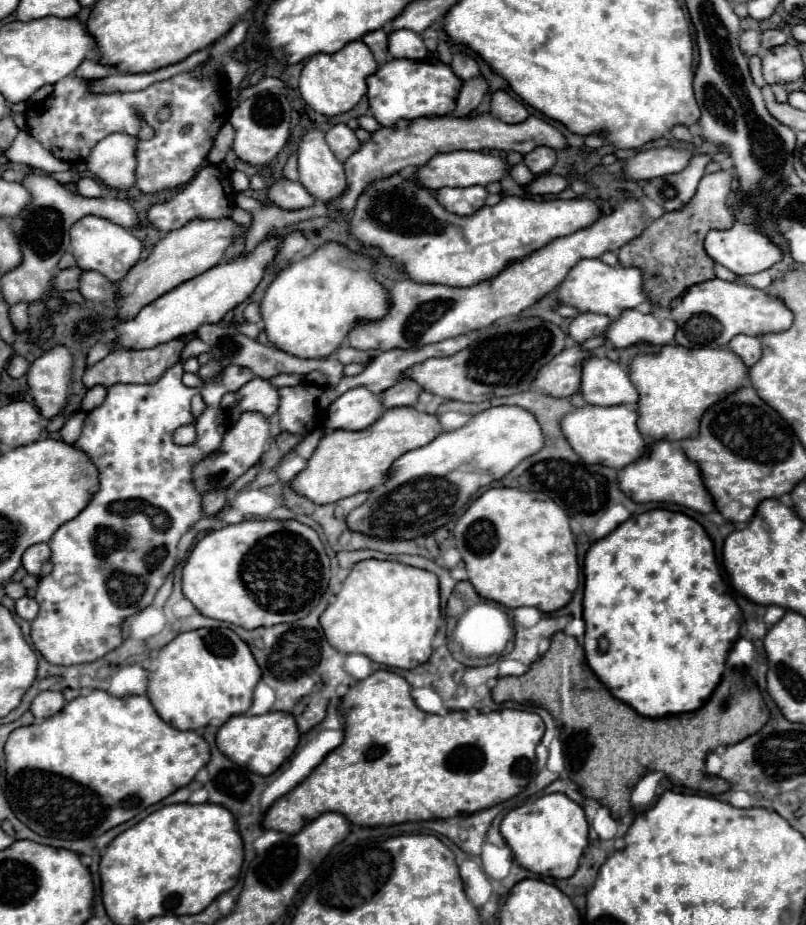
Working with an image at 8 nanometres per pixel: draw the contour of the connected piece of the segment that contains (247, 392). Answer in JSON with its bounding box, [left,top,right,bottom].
[230,378,280,420]

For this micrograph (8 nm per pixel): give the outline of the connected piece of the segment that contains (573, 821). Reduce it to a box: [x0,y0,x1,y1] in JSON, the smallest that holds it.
[500,794,588,878]

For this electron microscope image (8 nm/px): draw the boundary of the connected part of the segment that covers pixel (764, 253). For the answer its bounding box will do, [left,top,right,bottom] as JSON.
[704,204,782,274]

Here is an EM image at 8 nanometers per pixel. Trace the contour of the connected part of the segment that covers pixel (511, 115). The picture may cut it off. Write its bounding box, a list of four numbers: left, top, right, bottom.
[490,92,530,124]

